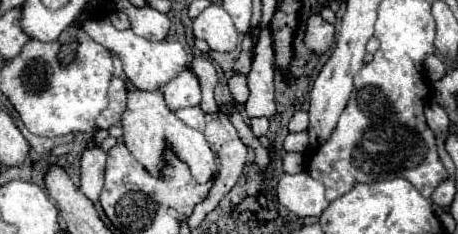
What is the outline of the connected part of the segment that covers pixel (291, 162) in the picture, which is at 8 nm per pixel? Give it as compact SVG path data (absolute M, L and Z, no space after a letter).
M285 154L283 158L283 172L285 174L297 174L305 170L305 154Z

